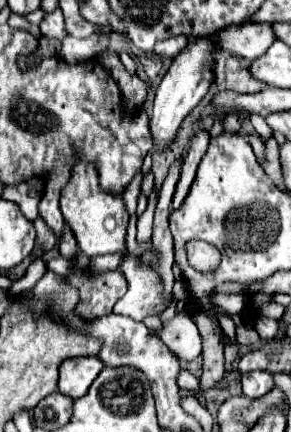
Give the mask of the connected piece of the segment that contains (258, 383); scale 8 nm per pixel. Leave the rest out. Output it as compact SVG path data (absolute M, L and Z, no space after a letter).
M252 370L252 372L242 374L240 384L242 384L244 396L248 396L248 398L260 398L274 388L272 374L266 370Z

